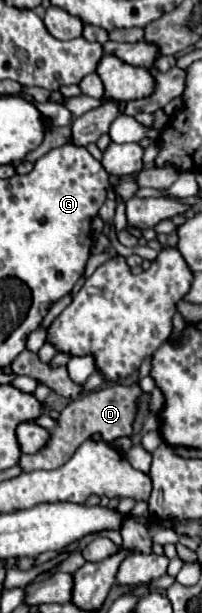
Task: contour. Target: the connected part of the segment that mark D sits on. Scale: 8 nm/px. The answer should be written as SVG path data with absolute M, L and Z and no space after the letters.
M109 384L105 390L97 390L91 394L81 396L79 400L71 402L57 418L57 426L51 430L51 438L49 444L45 444L45 448L41 448L41 452L31 454L23 454L19 460L19 468L23 472L33 472L33 470L51 470L51 468L59 468L63 466L73 452L79 448L79 444L83 444L87 438L91 438L93 434L99 434L103 442L111 444L117 438L125 438L131 436L131 422L133 422L133 412L131 412L131 404L137 402L137 398L141 396L141 390L137 384L133 386L121 386L121 384Z

